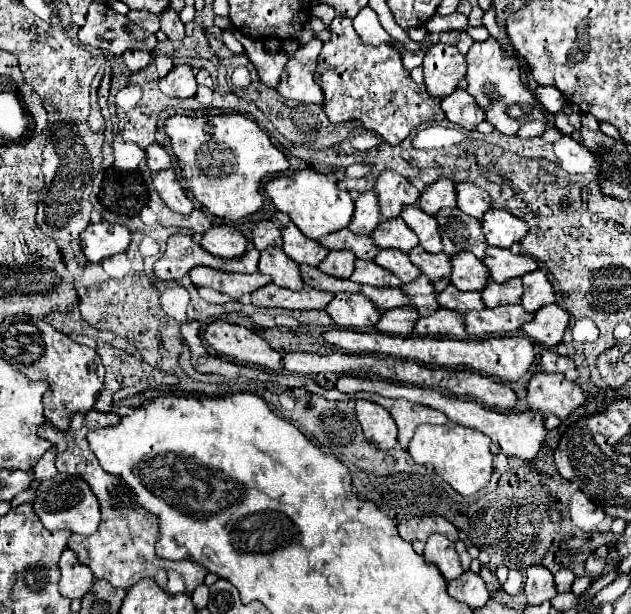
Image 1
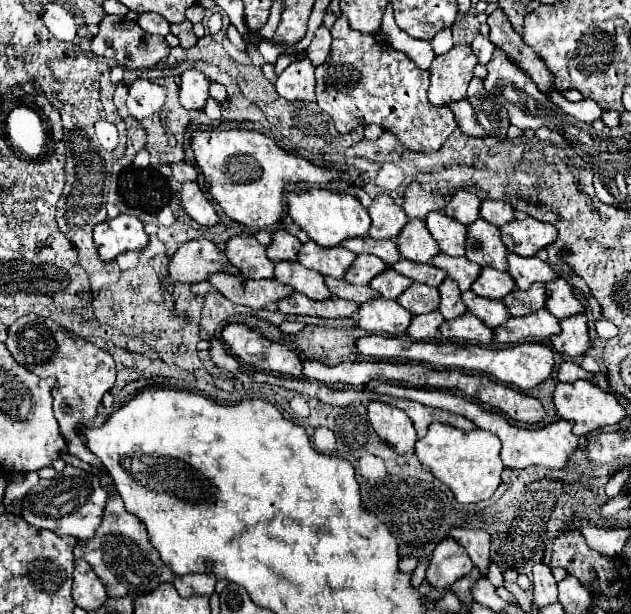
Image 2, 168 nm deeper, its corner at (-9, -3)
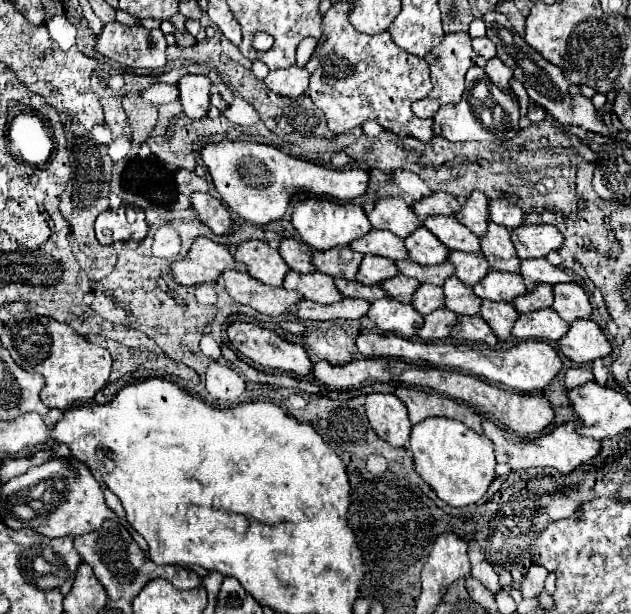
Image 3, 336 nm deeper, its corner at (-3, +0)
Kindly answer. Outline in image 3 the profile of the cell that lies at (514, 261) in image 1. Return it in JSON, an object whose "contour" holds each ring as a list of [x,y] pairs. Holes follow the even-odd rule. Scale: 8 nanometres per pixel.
{"contour":[[[546,258],[536,260],[524,260],[520,266],[520,274],[524,278],[524,284],[528,290],[534,290],[538,284],[560,284],[560,282],[572,282],[572,276],[556,266],[552,266]]]}

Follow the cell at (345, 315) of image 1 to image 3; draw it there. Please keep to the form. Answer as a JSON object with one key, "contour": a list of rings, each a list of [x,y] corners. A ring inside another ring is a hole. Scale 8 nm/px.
{"contour":[[[382,298],[372,302],[368,318],[380,330],[400,334],[406,338],[416,338],[418,328],[424,324],[424,316],[420,316],[410,304],[402,304],[394,298]]]}

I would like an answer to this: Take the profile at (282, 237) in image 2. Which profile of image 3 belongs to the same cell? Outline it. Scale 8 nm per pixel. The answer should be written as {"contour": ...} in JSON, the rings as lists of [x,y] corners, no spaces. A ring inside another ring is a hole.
{"contour":[[[286,238],[280,242],[280,256],[288,262],[288,266],[300,274],[316,270],[312,264],[312,250],[298,238]]]}

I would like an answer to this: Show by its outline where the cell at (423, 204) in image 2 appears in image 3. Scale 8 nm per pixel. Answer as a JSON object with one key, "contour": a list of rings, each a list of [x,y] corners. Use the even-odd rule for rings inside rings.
{"contour":[[[434,192],[432,196],[418,200],[412,208],[414,208],[414,212],[420,216],[420,220],[424,220],[424,218],[434,216],[434,214],[448,214],[448,216],[454,216],[462,206],[460,206],[458,198],[454,198],[452,194]]]}

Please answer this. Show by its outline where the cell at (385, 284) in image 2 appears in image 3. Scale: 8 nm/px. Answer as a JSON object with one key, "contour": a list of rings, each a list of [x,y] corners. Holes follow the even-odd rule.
{"contour":[[[398,274],[396,278],[386,280],[382,284],[382,288],[388,292],[390,298],[396,298],[398,302],[404,302],[404,304],[412,304],[412,298],[414,298],[414,292],[418,290],[418,286],[420,286],[418,280],[412,280],[402,274]]]}

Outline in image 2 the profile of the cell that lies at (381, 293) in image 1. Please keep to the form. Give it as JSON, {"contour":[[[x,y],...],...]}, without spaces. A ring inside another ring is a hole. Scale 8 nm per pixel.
{"contour":[[[412,283],[410,289],[406,289],[396,299],[404,309],[408,309],[412,315],[422,315],[438,309],[438,287],[430,287],[424,283]]]}

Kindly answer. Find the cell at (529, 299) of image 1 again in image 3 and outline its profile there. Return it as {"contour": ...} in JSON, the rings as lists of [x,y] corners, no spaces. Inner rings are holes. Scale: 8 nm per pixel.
{"contour":[[[556,284],[554,286],[554,306],[552,308],[568,324],[578,320],[578,318],[588,320],[592,316],[590,300],[578,284]]]}

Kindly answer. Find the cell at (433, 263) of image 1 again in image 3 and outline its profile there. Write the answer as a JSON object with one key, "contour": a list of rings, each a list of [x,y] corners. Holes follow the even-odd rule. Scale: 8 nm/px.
{"contour":[[[450,252],[448,262],[456,266],[456,276],[468,286],[478,284],[490,272],[488,260],[484,260],[480,252]]]}

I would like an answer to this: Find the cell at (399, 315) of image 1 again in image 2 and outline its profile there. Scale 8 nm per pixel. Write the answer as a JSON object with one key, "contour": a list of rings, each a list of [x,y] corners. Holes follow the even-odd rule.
{"contour":[[[430,311],[426,315],[414,315],[414,319],[410,321],[406,335],[418,341],[430,341],[436,337],[440,323],[444,321],[444,317],[438,311]]]}

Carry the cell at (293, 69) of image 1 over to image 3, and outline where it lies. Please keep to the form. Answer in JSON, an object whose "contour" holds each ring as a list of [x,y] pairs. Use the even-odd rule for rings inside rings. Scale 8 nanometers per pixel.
{"contour":[[[292,66],[292,68],[280,68],[280,70],[270,72],[264,78],[264,84],[276,94],[298,98],[298,96],[306,94],[308,80],[310,80],[310,74],[306,68]]]}

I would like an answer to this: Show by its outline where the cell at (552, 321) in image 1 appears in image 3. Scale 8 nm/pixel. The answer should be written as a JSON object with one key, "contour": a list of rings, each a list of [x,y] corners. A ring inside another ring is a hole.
{"contour":[[[576,320],[564,338],[558,340],[560,350],[576,364],[594,362],[606,358],[612,352],[612,344],[604,330],[594,320]]]}

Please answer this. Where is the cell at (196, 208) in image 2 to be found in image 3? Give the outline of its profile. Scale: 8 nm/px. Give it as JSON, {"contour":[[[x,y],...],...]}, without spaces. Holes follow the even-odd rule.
{"contour":[[[198,192],[198,194],[192,194],[190,202],[198,214],[198,220],[204,222],[216,236],[230,234],[234,222],[230,218],[230,212],[226,210],[226,206],[218,198]]]}

